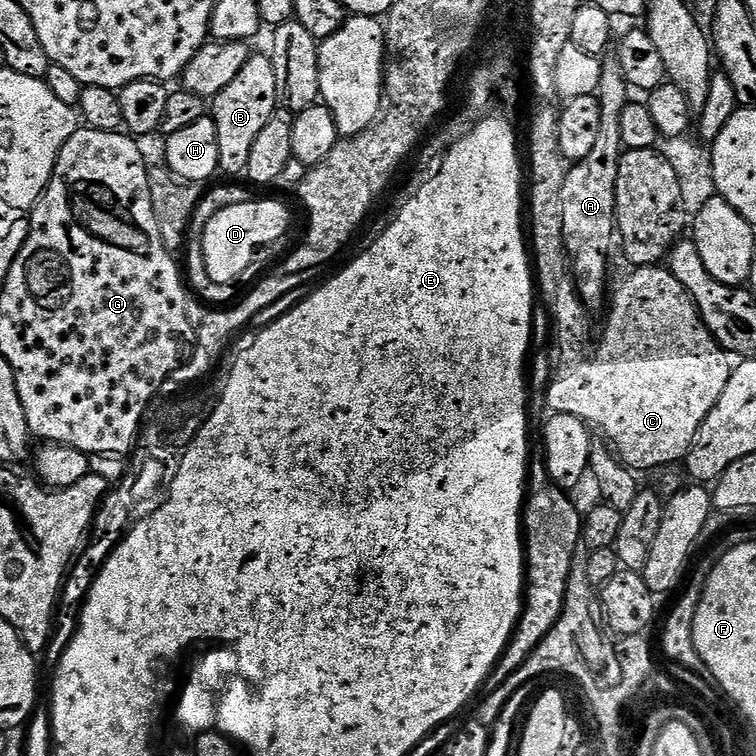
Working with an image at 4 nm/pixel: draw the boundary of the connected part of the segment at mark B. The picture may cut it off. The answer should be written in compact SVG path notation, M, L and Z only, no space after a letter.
M254 54L242 68L242 74L226 86L210 100L210 118L218 130L218 162L219 171L225 172L225 177L240 178L248 171L250 149L262 134L266 122L278 111L278 77L276 66L267 55Z

